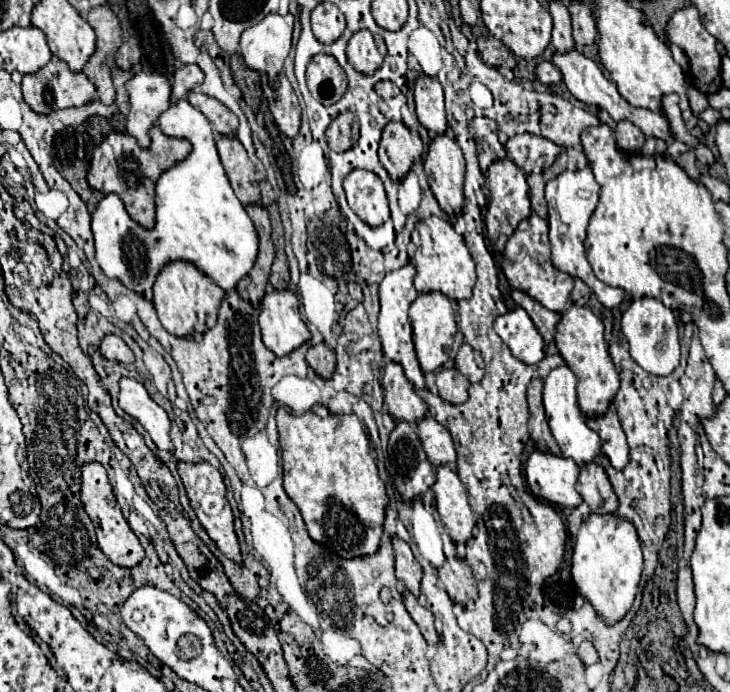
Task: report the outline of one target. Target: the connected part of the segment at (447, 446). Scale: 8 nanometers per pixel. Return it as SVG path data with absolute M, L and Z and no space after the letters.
M426 416L418 422L418 438L424 446L424 452L432 466L444 466L444 464L456 464L456 450L452 444L450 432L438 424L434 418Z

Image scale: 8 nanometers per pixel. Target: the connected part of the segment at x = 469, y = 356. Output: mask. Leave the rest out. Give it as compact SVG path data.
M462 344L456 356L456 368L470 380L470 382L480 382L484 376L484 360L480 356L480 350L472 348L470 344Z

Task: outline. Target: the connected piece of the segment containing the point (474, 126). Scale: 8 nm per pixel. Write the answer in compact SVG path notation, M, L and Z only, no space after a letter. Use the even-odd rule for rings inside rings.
M474 117L469 123L475 139L479 166L486 172L491 164L506 157L506 150L498 139L498 128L494 120Z

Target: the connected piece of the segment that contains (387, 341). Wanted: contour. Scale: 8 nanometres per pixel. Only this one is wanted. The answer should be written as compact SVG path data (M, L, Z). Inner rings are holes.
M404 264L402 268L386 274L386 278L380 284L380 316L378 316L378 334L382 340L382 350L384 356L404 368L406 378L410 380L412 386L424 388L424 372L420 370L420 364L416 360L414 352L414 340L412 340L412 328L408 322L408 308L416 300L418 292L412 284L416 274L416 268L412 264Z

